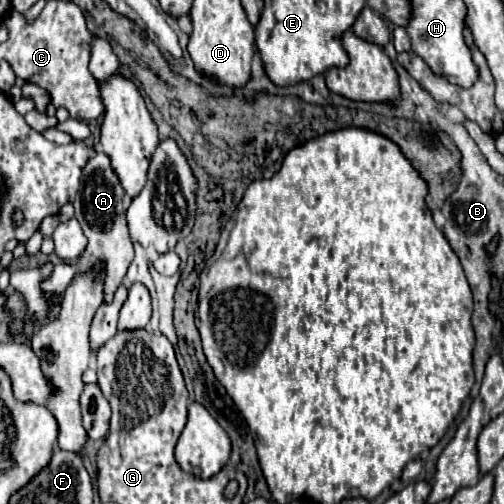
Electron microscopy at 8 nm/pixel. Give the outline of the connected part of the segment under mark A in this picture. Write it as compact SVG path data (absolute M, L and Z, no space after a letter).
M98 150L82 170L82 184L78 190L78 196L74 200L74 218L80 222L84 236L88 238L88 246L84 254L78 260L78 270L86 272L90 268L98 270L98 262L106 262L106 282L104 282L104 298L110 300L118 288L118 284L124 280L124 274L134 258L132 240L128 234L128 222L126 222L126 210L130 206L132 198L126 196L126 190L122 188L118 174L114 172L110 158Z

